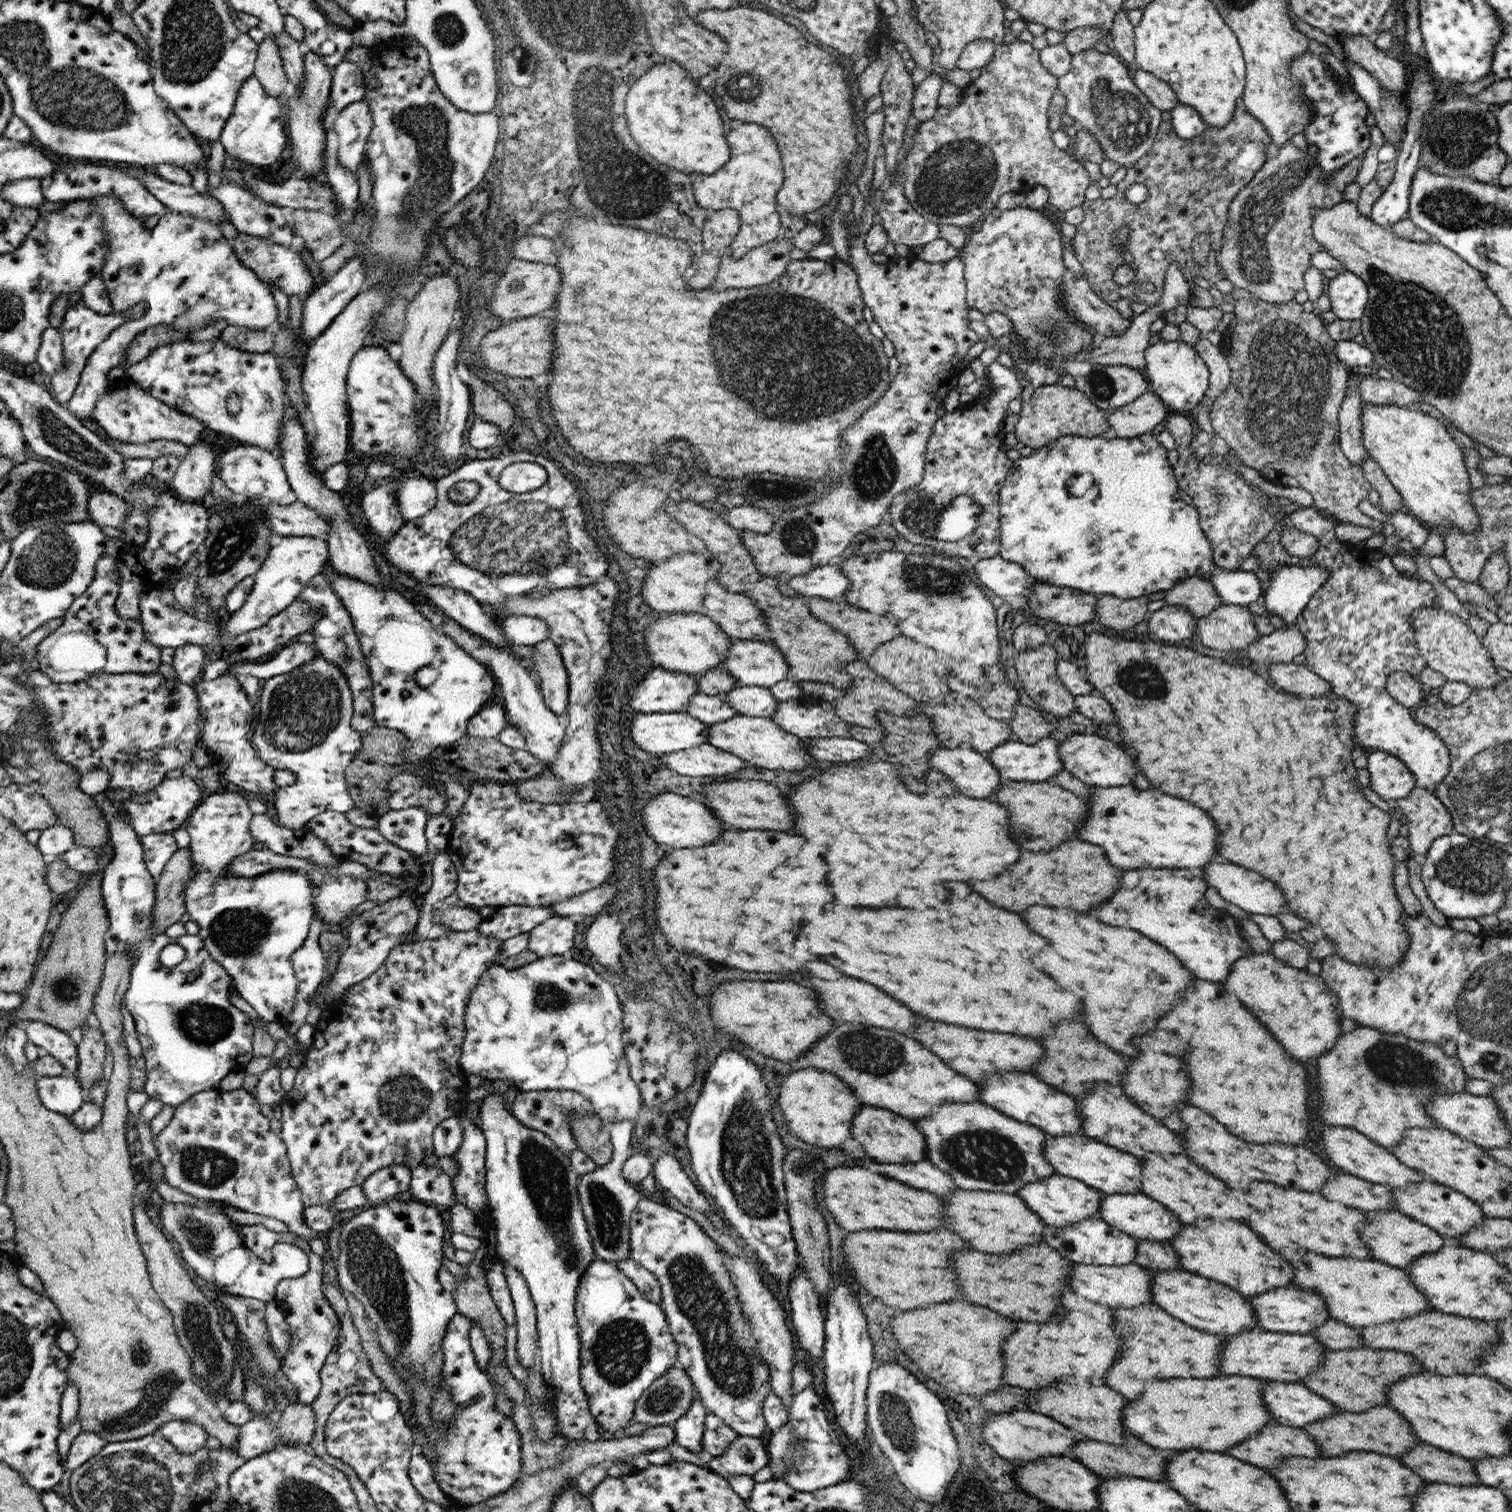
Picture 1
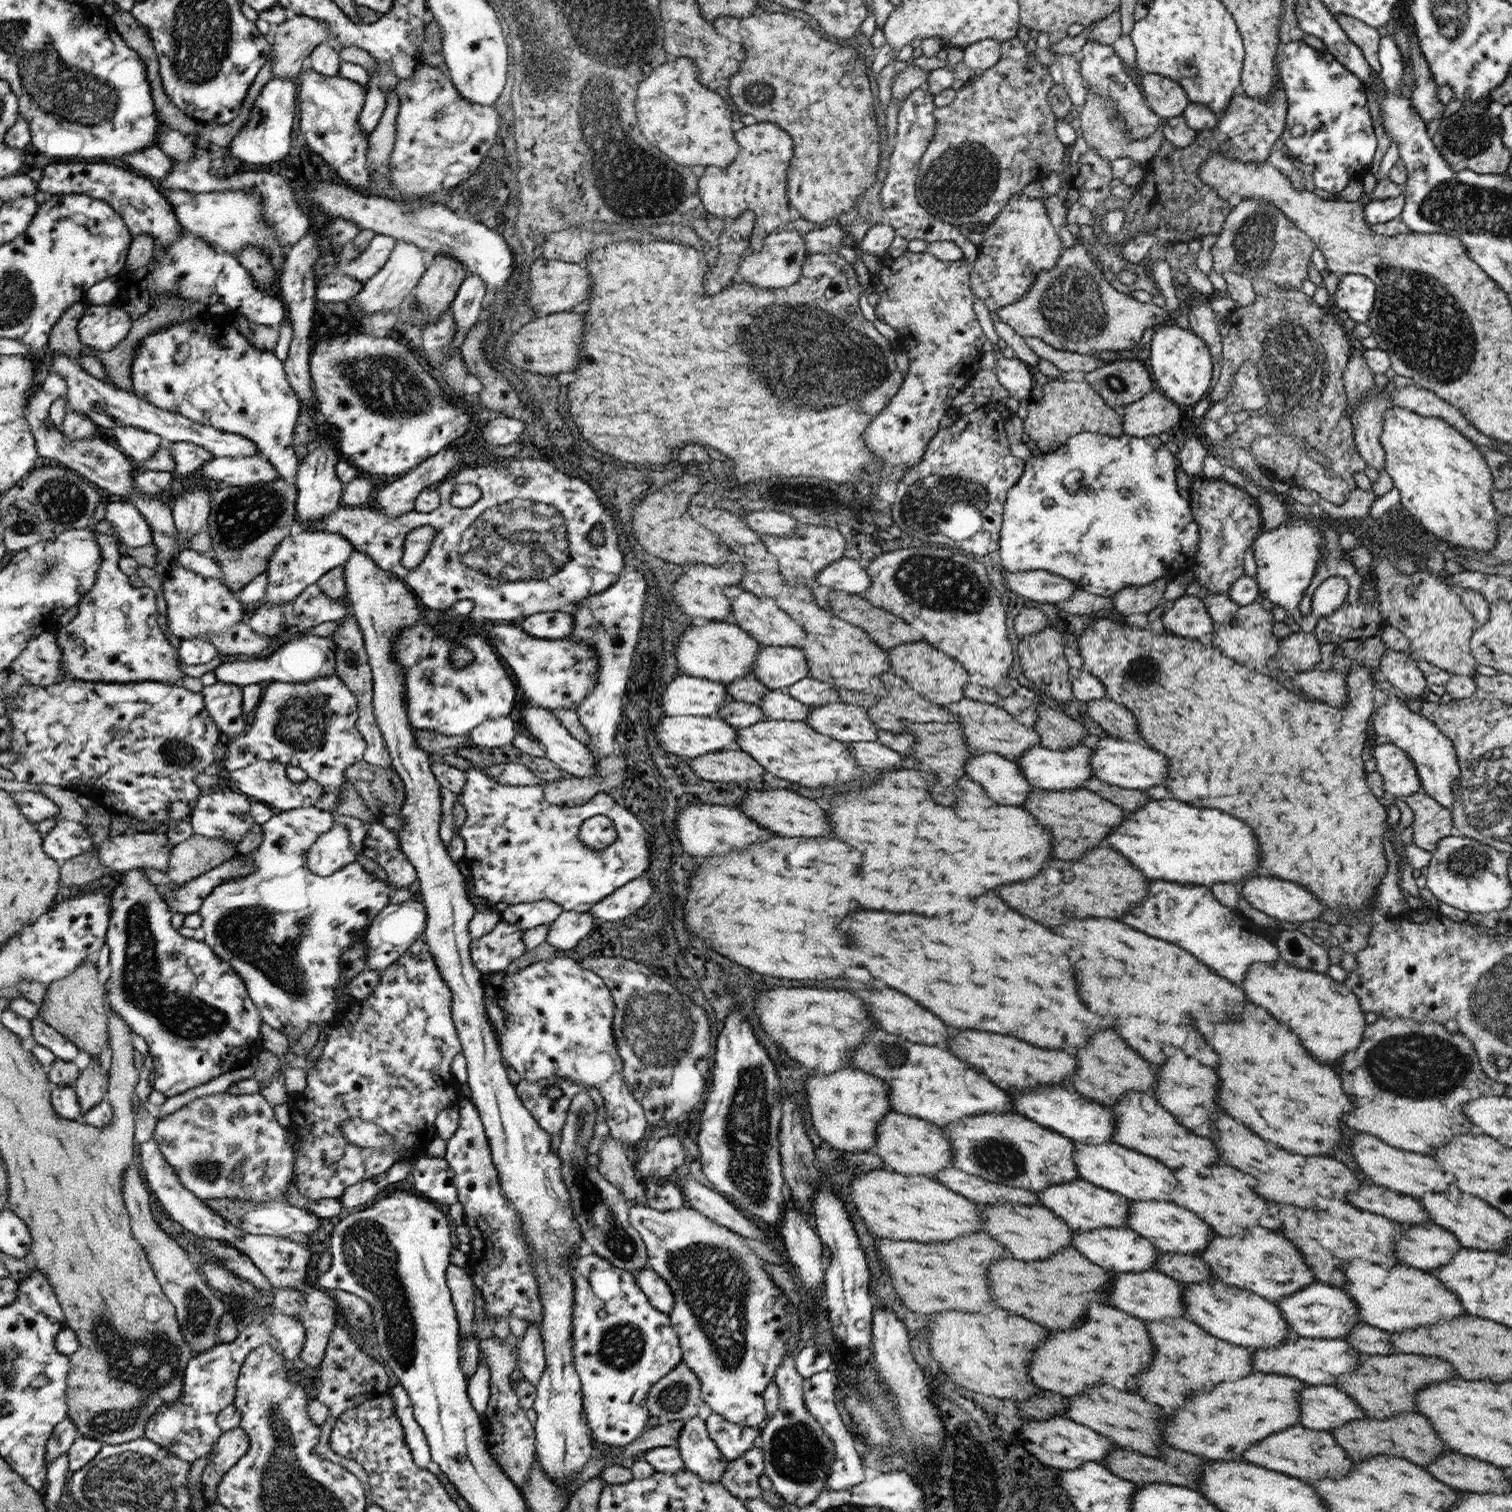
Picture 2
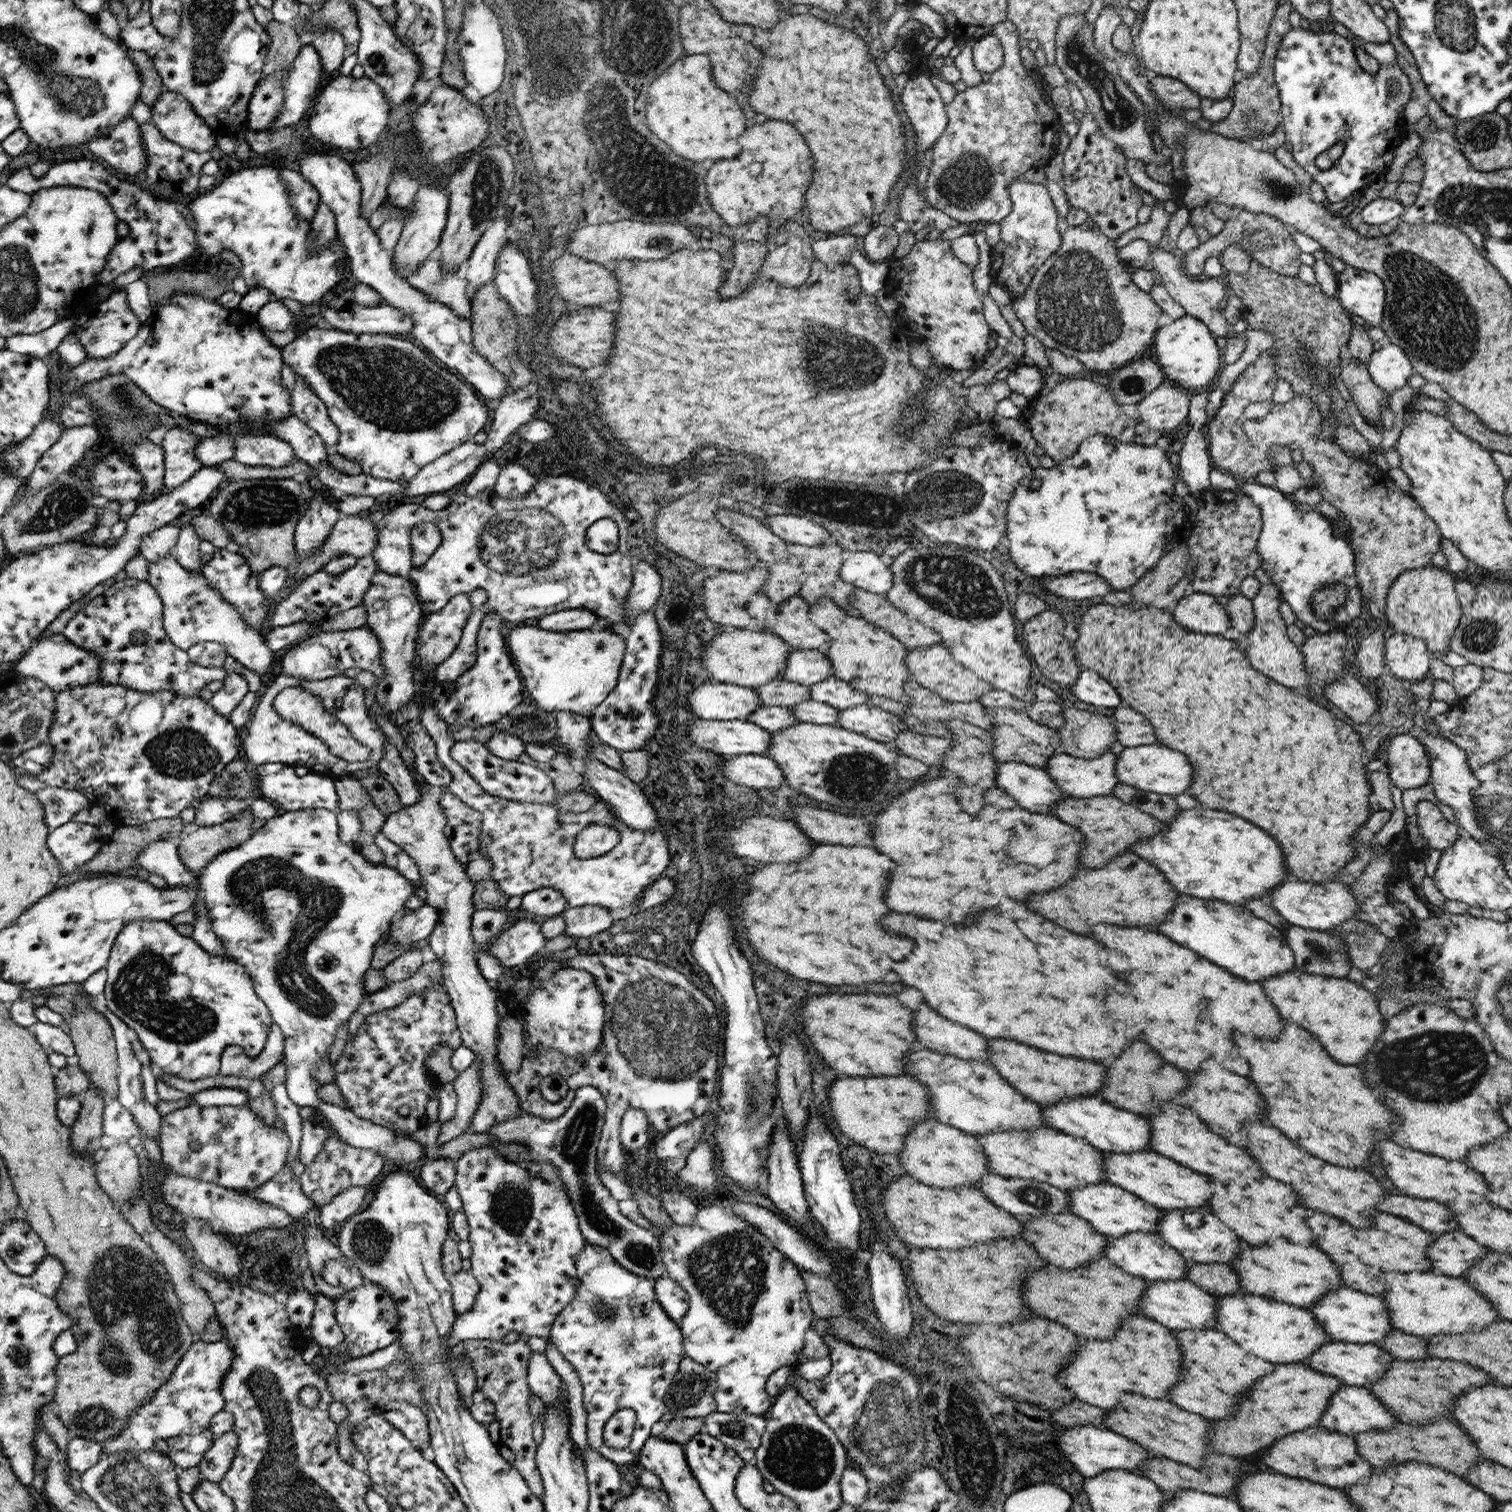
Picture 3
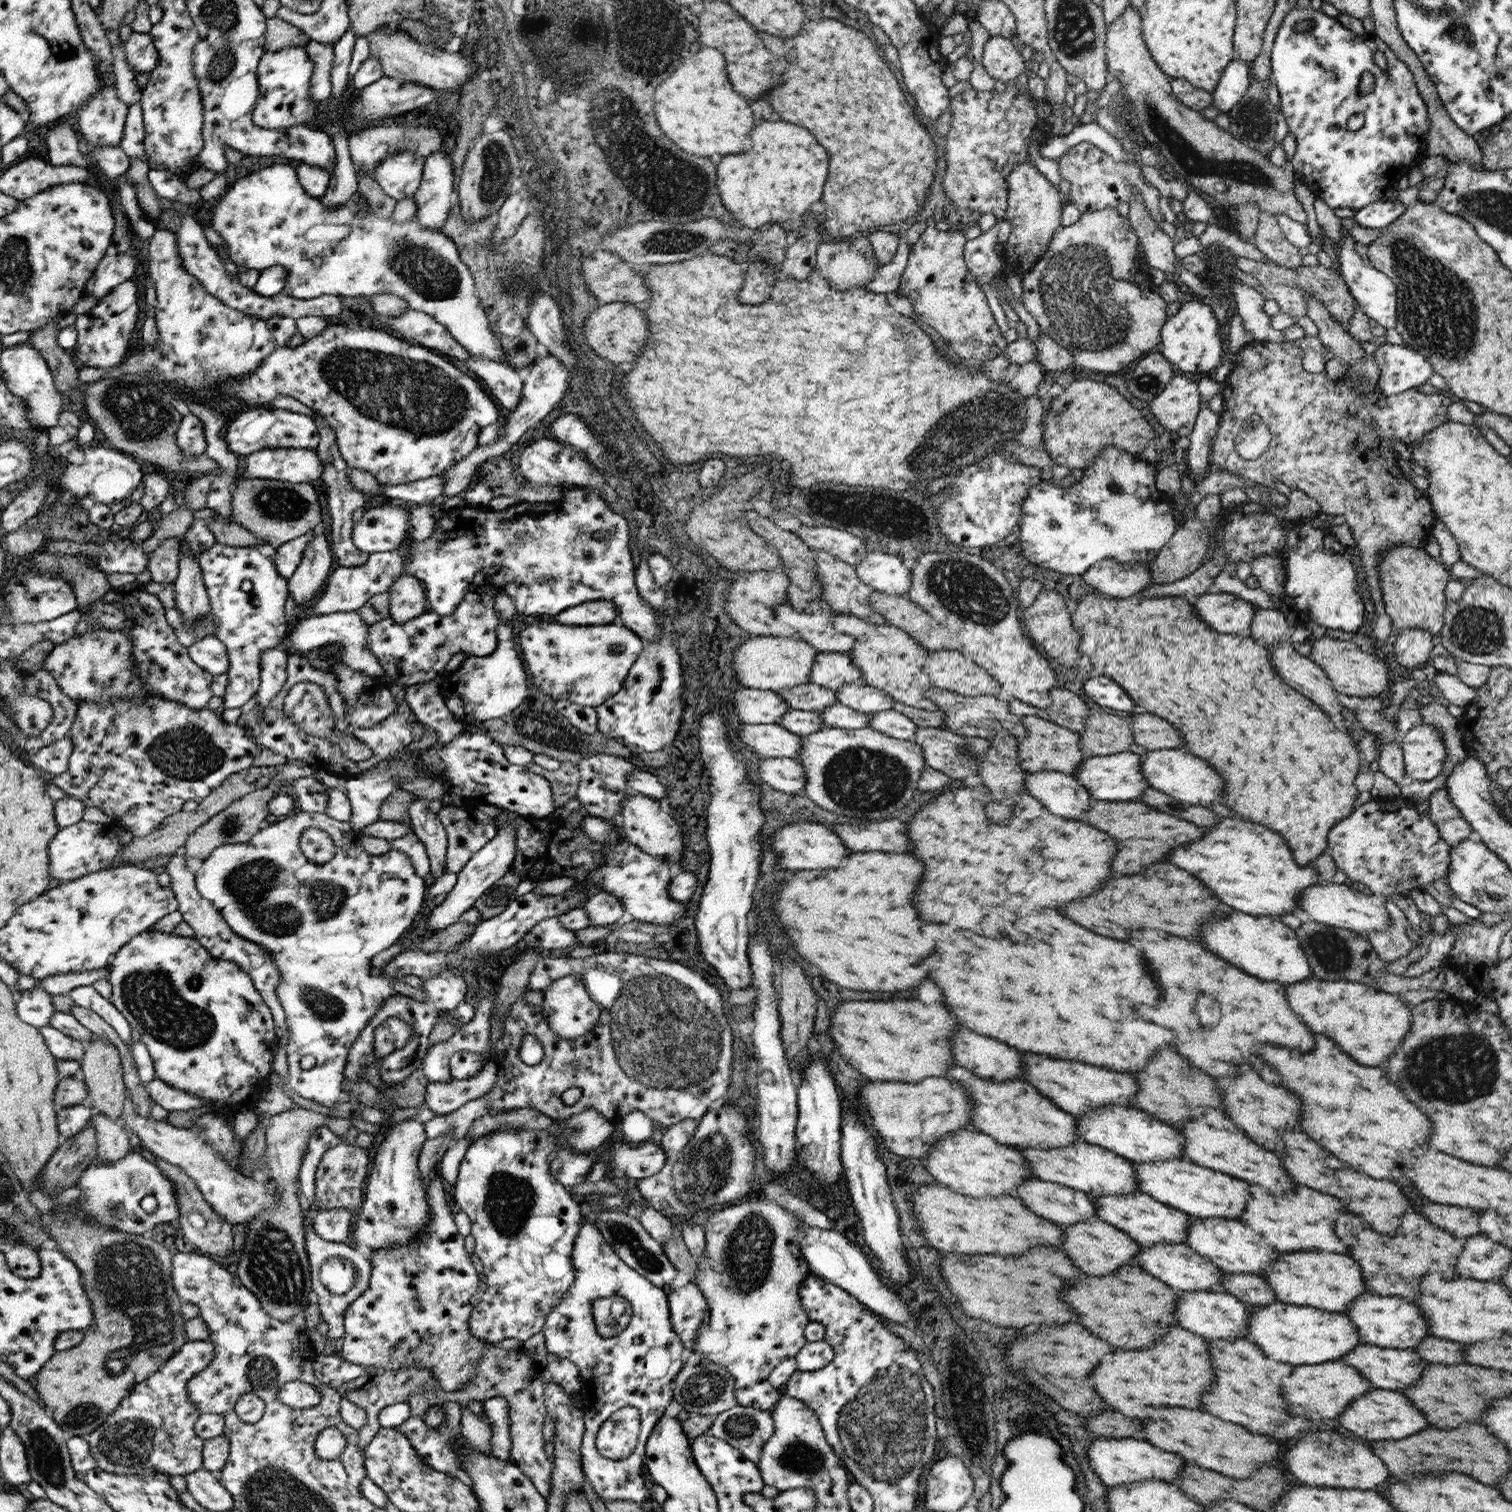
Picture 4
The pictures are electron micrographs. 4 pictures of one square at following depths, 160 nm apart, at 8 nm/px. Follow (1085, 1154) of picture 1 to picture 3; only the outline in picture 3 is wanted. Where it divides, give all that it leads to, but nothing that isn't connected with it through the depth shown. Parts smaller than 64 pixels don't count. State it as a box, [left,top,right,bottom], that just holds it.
[1105,1150,1212,1211]

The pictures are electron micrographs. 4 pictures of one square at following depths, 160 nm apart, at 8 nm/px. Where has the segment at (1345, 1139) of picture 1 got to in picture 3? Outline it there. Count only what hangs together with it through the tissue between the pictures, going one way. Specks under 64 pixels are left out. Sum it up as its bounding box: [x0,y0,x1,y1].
[1380,1140,1489,1201]

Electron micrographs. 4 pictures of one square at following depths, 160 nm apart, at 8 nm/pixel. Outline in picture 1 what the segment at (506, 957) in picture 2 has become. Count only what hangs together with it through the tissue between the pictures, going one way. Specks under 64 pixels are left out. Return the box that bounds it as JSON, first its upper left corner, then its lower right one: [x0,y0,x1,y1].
[280,930,504,1207]

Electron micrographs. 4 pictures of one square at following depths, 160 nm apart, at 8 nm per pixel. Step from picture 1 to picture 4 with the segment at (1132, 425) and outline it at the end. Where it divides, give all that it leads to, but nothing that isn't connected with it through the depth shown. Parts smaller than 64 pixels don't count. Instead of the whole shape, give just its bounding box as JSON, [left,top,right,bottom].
[1149,373,1201,437]

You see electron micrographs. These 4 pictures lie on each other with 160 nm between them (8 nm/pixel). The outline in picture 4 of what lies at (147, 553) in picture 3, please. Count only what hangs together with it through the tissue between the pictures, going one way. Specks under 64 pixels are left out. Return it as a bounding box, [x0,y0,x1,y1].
[148,537,183,585]

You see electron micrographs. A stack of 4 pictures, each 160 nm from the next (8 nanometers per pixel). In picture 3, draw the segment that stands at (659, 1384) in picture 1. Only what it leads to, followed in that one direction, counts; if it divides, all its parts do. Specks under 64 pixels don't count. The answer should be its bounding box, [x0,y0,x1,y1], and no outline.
[664,1358,718,1419]

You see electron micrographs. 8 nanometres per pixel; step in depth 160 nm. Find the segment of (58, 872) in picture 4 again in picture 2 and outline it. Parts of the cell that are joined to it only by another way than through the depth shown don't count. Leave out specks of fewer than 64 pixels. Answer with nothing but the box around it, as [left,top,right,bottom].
[43,820,96,867]

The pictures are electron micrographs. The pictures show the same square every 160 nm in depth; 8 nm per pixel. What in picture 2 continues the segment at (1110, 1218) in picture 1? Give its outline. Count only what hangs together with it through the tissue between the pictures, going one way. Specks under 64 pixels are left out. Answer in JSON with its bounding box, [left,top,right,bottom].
[1128,1200,1216,1255]

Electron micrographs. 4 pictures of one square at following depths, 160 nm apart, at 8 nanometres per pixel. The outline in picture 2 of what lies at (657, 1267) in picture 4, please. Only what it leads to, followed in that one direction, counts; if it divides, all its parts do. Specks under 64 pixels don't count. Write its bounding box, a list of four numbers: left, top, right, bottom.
[554,1094,648,1272]

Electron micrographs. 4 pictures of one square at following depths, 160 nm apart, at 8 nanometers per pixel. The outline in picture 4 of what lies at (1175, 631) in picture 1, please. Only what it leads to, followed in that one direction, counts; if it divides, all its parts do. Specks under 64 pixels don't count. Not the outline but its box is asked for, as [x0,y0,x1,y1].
[1192,593,1257,634]

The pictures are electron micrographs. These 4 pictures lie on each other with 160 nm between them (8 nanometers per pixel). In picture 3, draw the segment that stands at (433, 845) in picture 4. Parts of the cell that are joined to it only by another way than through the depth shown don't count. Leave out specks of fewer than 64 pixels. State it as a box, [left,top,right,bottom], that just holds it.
[377,742,421,807]

